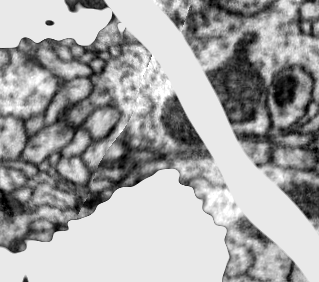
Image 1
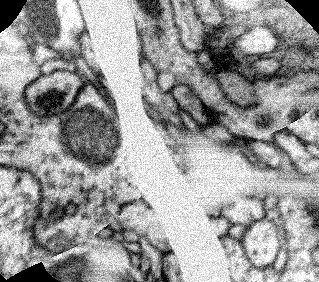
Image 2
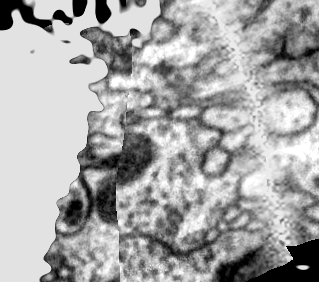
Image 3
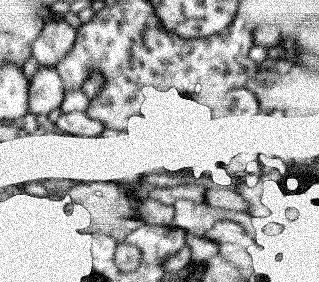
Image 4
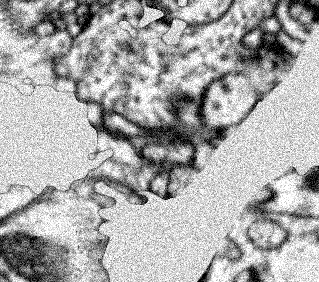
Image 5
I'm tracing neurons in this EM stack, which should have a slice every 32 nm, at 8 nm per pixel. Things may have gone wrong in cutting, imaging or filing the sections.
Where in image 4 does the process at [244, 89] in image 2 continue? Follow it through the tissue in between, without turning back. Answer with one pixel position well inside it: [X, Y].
[178, 262]

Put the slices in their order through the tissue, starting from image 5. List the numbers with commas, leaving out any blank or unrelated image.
5, 4, 3, 2, 1

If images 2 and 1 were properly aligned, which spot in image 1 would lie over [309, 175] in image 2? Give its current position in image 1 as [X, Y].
[31, 205]

